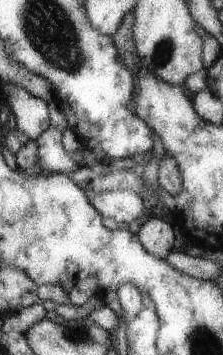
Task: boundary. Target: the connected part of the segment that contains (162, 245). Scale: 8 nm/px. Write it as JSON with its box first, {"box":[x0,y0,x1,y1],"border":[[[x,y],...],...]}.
{"box":[136,217,173,259],"border":[[[147,217],[137,230],[136,237],[141,246],[158,259],[164,259],[173,246],[173,225],[161,217]]]}

